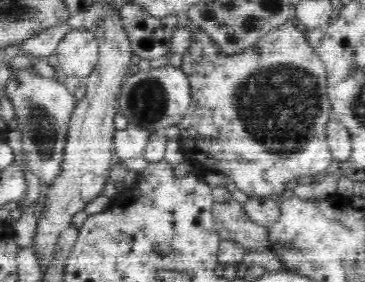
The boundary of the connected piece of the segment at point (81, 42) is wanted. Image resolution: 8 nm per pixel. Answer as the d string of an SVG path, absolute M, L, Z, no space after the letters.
M72 28L58 44L56 54L64 75L83 81L98 63L98 38L95 32Z

